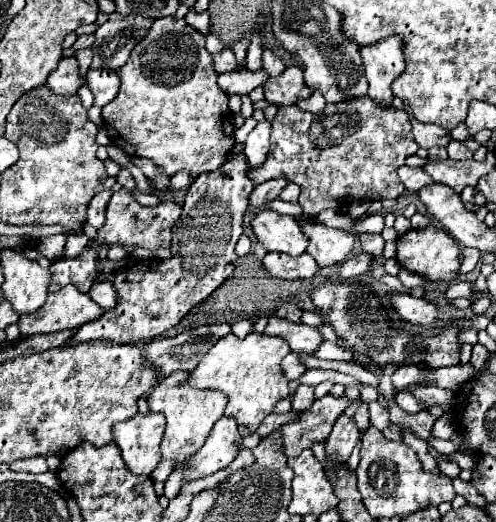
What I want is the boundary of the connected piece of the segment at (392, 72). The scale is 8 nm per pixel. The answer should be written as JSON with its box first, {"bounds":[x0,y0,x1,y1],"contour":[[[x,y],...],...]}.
{"bounds":[360,35,404,105],"contour":[[[392,35],[384,41],[376,41],[376,45],[360,47],[366,79],[370,83],[368,95],[380,105],[392,105],[392,81],[404,71],[404,53],[400,37]]]}

